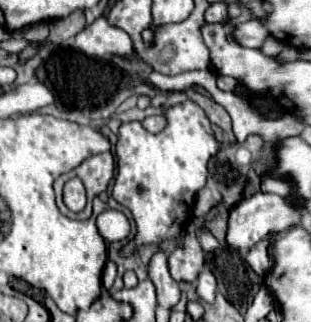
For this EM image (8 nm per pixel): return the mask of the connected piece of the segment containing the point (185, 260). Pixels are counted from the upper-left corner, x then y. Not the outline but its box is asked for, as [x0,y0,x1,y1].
[169,218,205,282]

